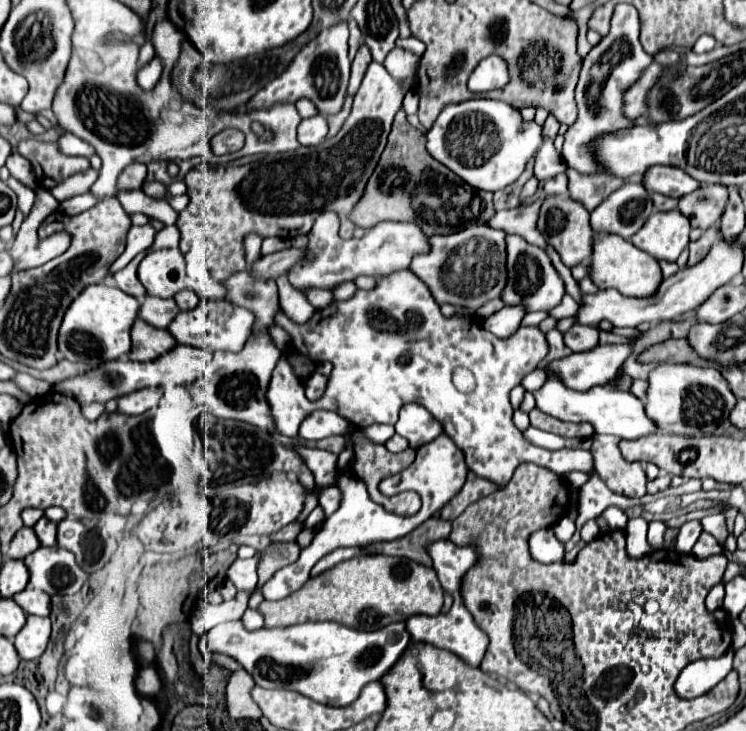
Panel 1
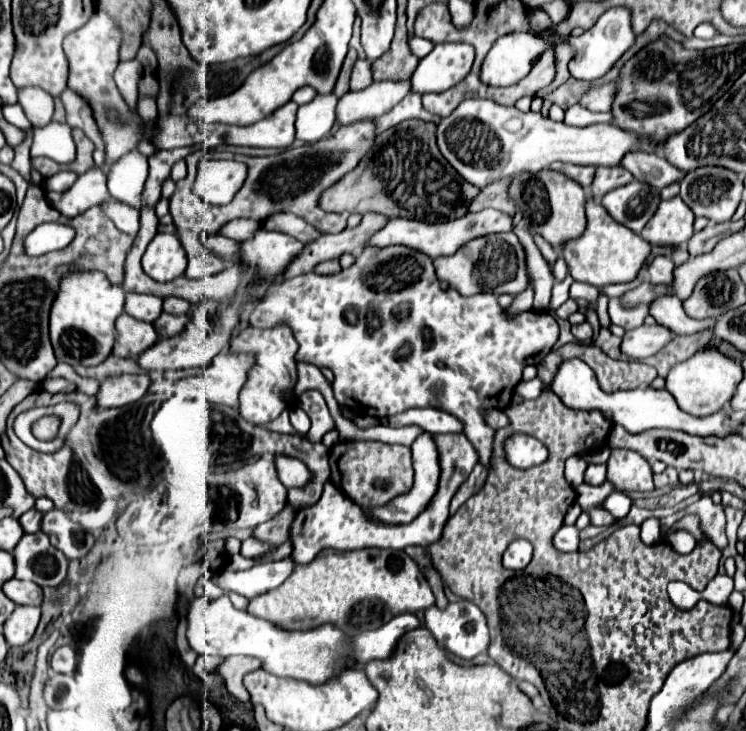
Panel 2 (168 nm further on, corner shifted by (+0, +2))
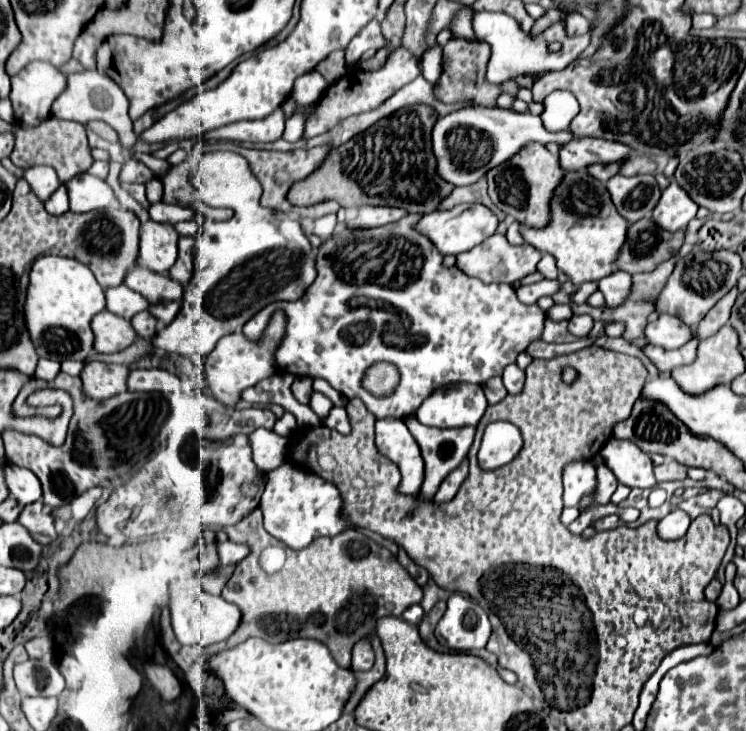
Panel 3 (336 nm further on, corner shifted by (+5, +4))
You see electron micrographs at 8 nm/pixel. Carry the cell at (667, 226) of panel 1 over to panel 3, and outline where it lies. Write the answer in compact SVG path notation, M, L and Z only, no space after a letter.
M672 180L670 186L662 192L662 198L652 212L652 220L658 226L664 226L664 230L676 232L696 216L696 210L696 202L678 186L676 180Z

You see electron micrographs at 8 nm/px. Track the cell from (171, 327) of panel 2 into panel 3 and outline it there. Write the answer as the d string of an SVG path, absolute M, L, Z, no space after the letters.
M142 310L138 312L132 320L130 320L134 332L144 338L144 340L152 340L156 336L156 318L148 312L148 310Z

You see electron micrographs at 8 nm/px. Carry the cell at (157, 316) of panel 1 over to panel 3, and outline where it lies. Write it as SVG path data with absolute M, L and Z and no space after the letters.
M120 284L116 288L106 288L106 310L110 310L112 314L118 314L122 318L132 318L136 312L146 310L148 302L144 302L144 298L140 294L136 294L134 290L130 290L128 286Z

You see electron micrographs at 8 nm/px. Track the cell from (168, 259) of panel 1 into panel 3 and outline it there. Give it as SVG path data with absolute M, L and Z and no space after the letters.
M146 222L140 234L140 264L154 272L168 272L178 256L178 232L168 222Z

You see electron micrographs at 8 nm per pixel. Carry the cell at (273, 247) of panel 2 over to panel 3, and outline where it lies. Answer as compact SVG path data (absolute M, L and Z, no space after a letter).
M252 172L244 174L244 182L238 188L248 188L246 208L235 212L234 218L226 222L200 220L194 276L184 292L178 316L152 338L152 346L158 352L206 358L222 336L240 330L256 312L272 302L298 300L316 278L316 260L300 222L286 212L261 206L262 188Z

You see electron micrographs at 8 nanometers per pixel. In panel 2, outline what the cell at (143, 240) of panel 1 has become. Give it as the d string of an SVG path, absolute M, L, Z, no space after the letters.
M119 200L117 202L109 202L109 204L101 204L101 208L113 220L113 224L121 232L125 232L129 236L137 236L137 232L141 228L141 224L139 224L139 210L127 206L127 204L119 202Z

